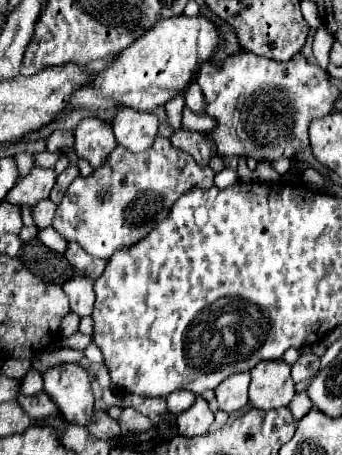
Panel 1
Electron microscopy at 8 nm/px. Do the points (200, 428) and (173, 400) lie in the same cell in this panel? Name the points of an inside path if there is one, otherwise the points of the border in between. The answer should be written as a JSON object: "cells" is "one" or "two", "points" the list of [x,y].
{"cells":"two","points":[[174,417],[176,415],[179,415],[181,412],[187,410],[187,408],[190,408],[194,404],[196,395]]}

